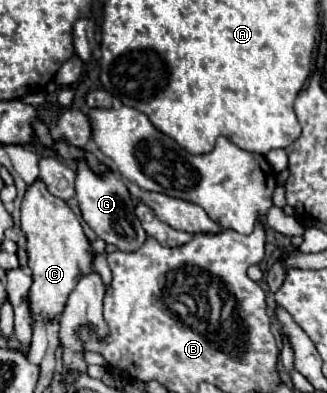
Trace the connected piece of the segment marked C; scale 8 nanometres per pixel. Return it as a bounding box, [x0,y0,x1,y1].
[22,179,94,319]

